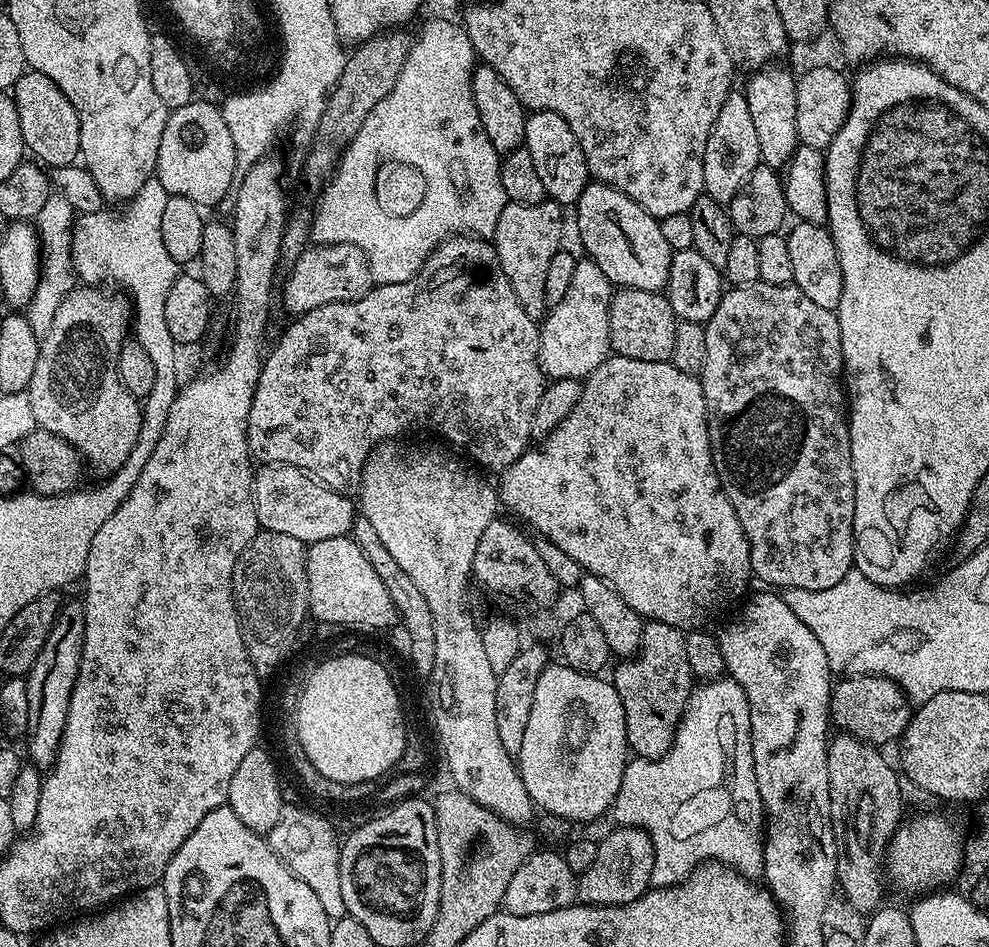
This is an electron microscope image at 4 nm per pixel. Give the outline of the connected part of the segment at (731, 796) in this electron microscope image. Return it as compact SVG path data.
M728 678L704 682L695 687L692 696L688 699L688 709L684 711L684 719L676 729L676 740L672 749L660 760L629 759L626 770L622 774L622 786L610 805L610 816L616 822L627 822L632 826L643 828L652 838L654 854L654 870L652 871L652 888L671 888L680 884L685 876L698 864L711 859L732 865L738 872L743 872L749 878L761 875L764 866L764 841L766 839L766 813L764 803L758 794L758 782L754 778L754 758L752 757L752 728L728 728Z

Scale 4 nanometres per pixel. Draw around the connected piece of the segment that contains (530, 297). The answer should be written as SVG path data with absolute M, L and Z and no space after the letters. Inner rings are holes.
M545 199L541 204L508 202L498 217L497 228L490 237L496 257L518 298L522 310L534 321L543 321L550 305L546 302L546 273L554 254L562 250L560 239L564 236L565 209L554 200Z

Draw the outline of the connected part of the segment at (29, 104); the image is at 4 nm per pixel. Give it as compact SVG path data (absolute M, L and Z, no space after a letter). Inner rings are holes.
M25 71L14 89L14 99L18 106L18 122L22 122L24 147L32 152L41 165L49 169L76 164L80 156L80 119L78 110L62 94L62 90L46 74Z

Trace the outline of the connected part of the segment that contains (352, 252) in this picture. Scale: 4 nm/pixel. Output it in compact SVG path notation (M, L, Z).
M329 244L318 251L321 252L305 250L291 267L292 274L284 288L284 304L294 312L292 314L318 310L327 304L350 304L354 300L360 300L374 287L371 266L355 246Z

